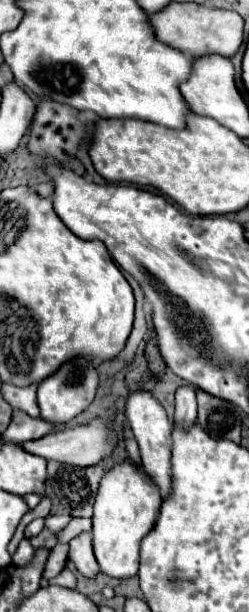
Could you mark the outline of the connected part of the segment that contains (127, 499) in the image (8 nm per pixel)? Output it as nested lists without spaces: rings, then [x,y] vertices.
[[[123,462],[115,466],[113,470],[105,472],[97,498],[95,498],[95,512],[93,512],[93,552],[97,558],[97,564],[103,574],[111,578],[131,578],[139,570],[139,544],[141,540],[151,532],[151,528],[157,522],[161,508],[161,494],[153,482],[147,480],[147,474],[139,468],[135,468],[131,462]]]

